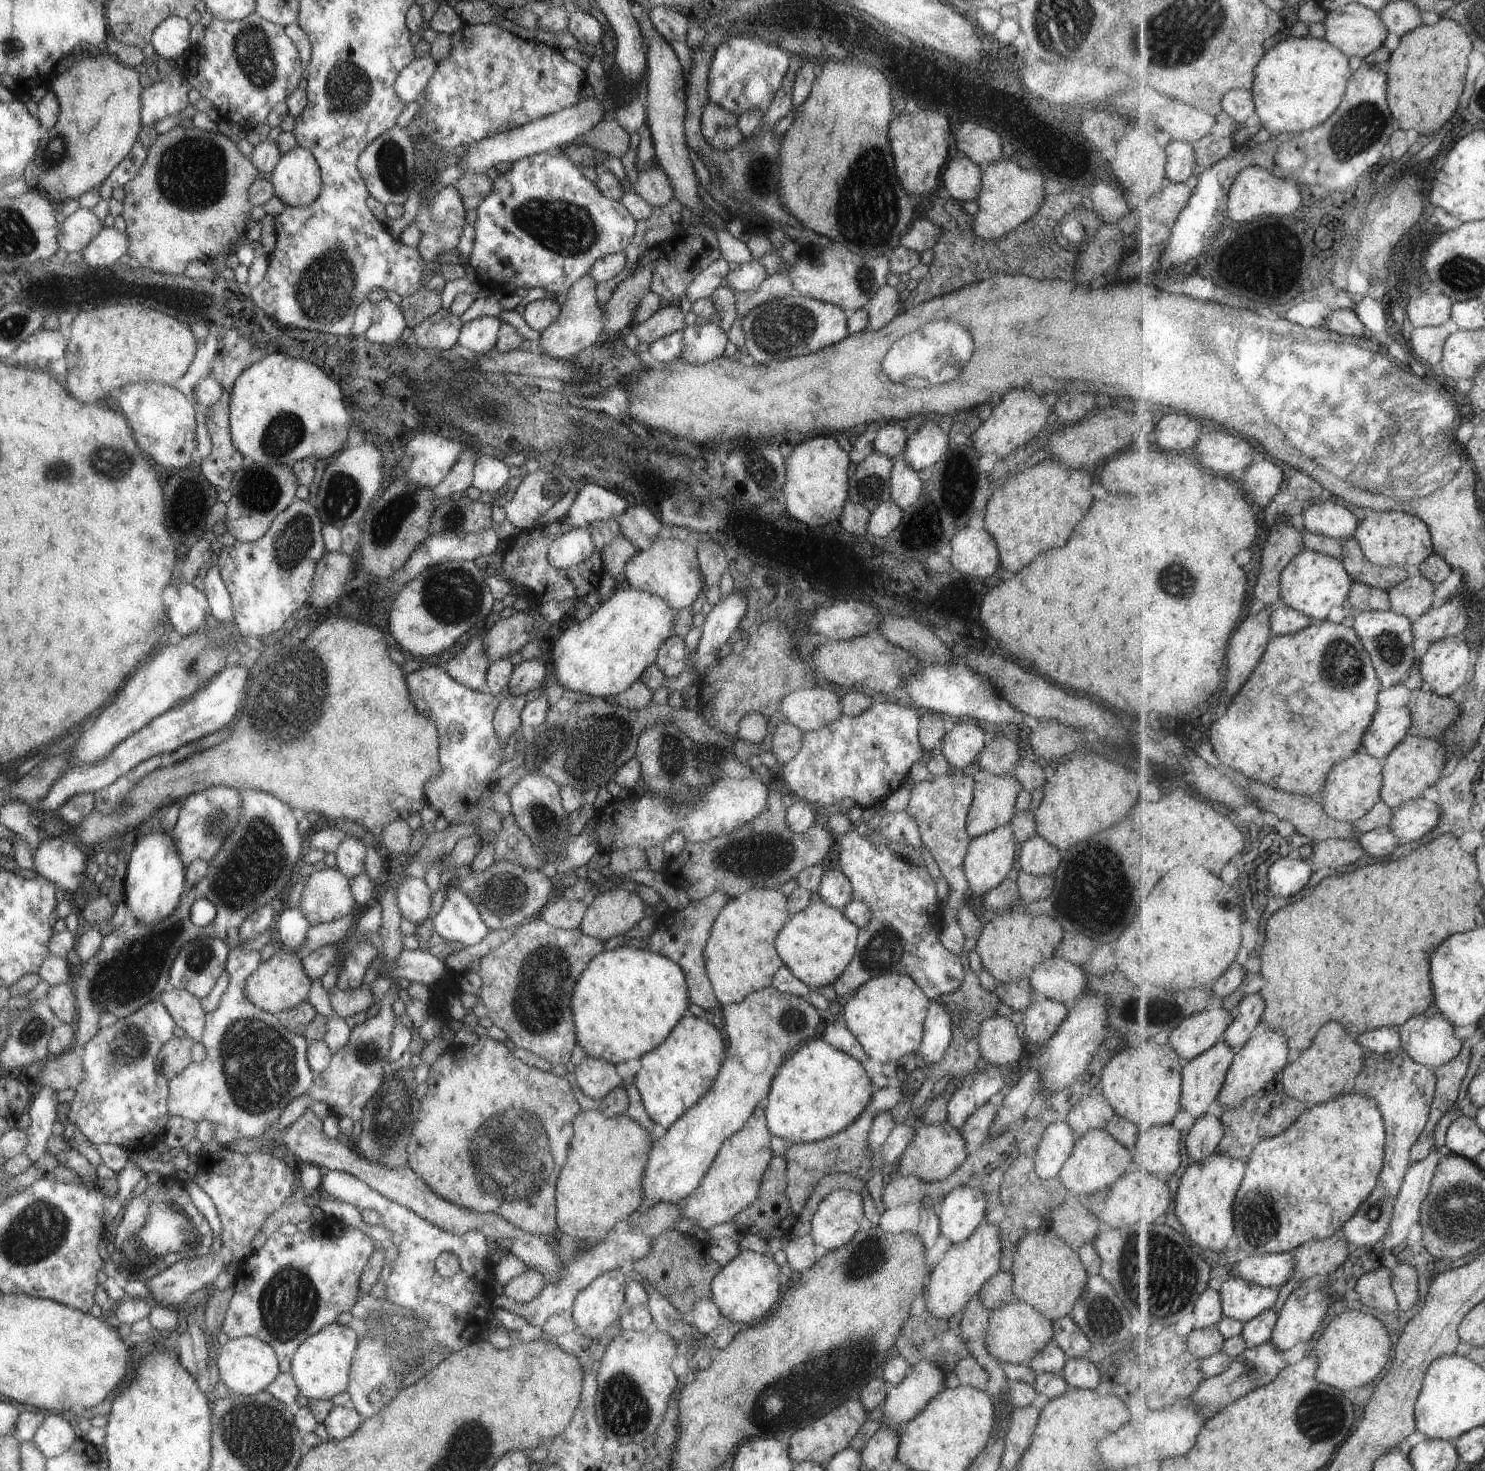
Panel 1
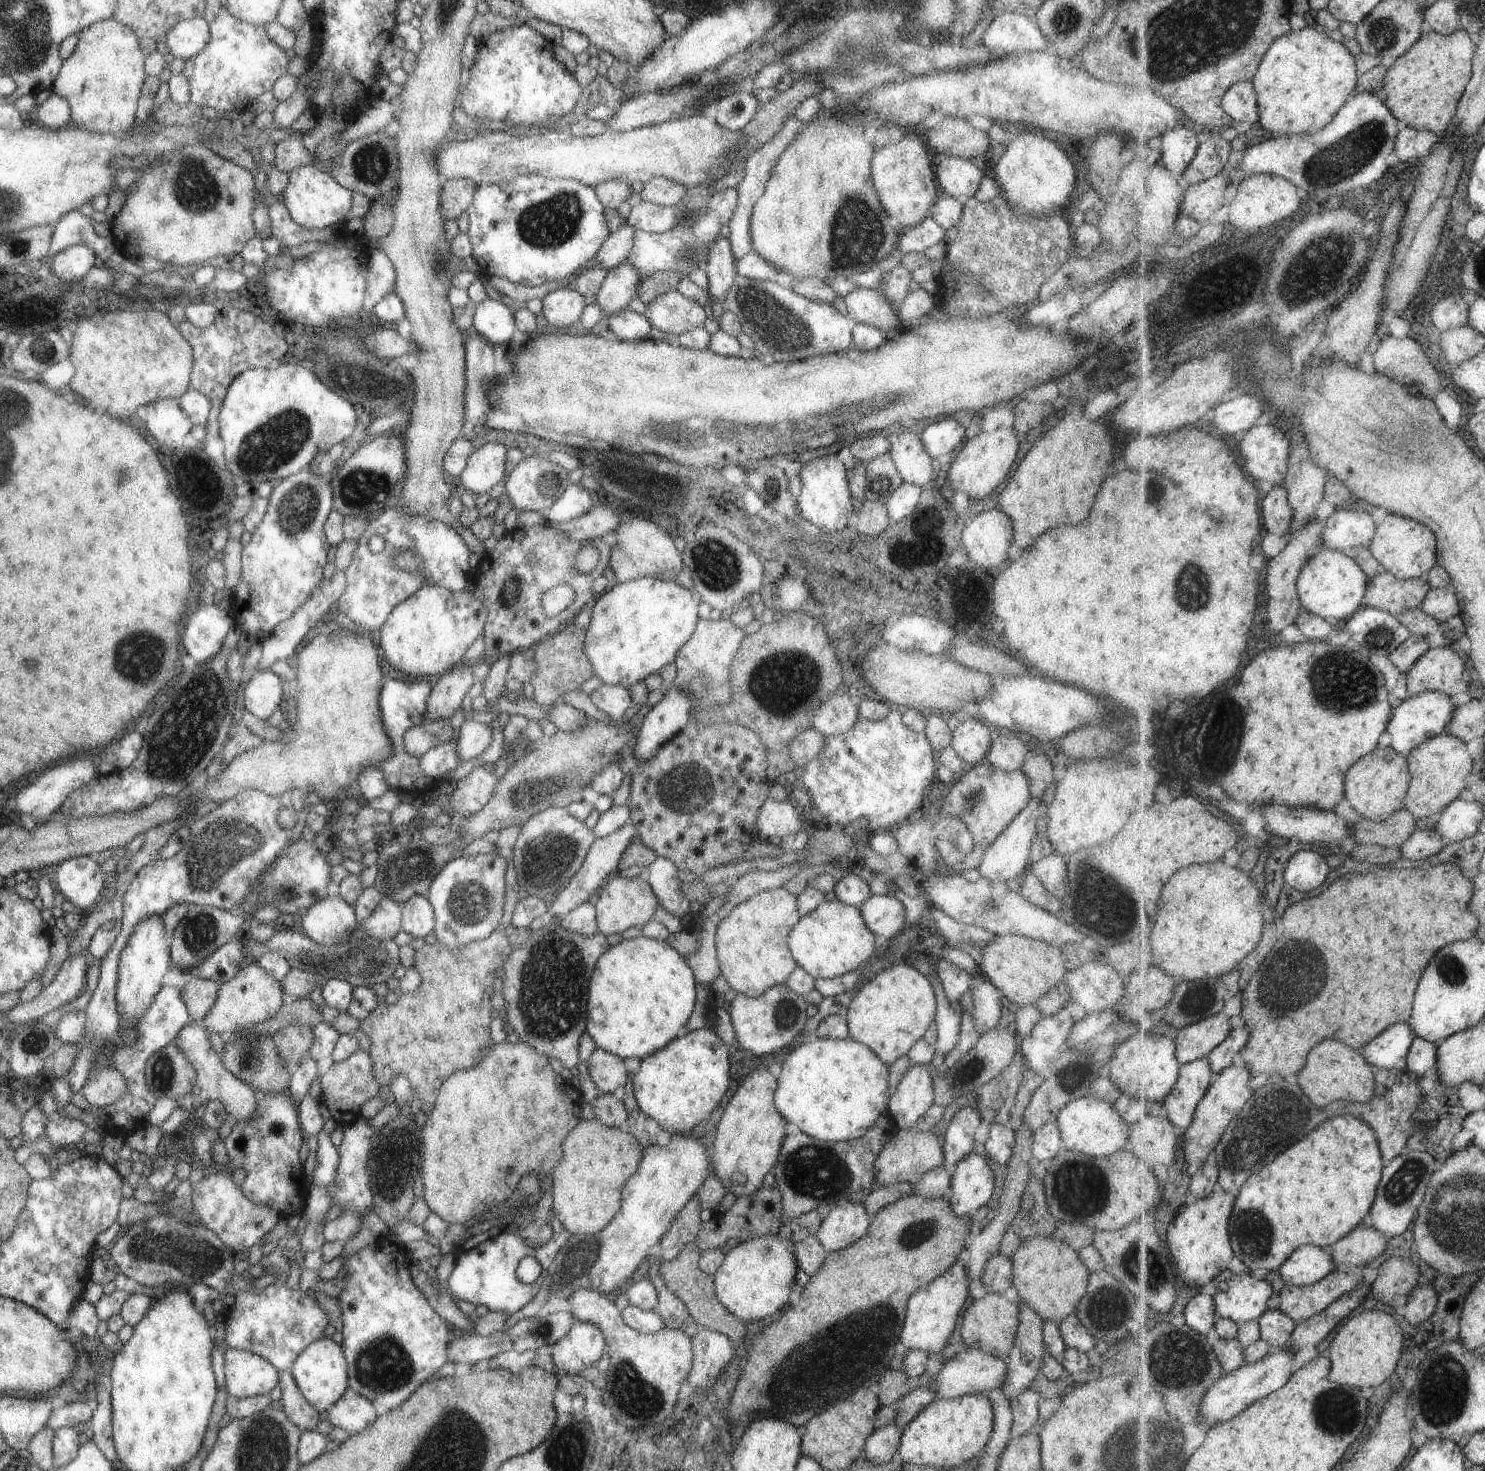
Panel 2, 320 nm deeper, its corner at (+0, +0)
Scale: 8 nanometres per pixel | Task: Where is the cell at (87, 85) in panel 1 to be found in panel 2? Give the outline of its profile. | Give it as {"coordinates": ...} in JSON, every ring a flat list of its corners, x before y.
{"coordinates":[[112,17,98,20,77,34,74,50,62,60,51,83,53,95,64,98,69,105,72,126,99,134,131,130,140,88,147,77,139,39]]}

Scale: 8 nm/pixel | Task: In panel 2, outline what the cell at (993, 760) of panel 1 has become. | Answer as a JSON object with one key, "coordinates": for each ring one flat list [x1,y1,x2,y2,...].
{"coordinates":[[1016,733,1015,736,999,734,995,740,991,741,983,762,989,763,996,769,1012,771,1020,768,1028,753,1023,739,1017,738]]}

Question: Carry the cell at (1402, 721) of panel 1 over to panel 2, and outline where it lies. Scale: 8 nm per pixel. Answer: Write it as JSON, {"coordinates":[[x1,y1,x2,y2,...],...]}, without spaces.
{"coordinates":[[1427,691,1419,696,1407,698,1401,704,1401,708,1395,710,1393,720,1389,721,1387,730,1385,730,1391,735,1391,747,1408,758,1413,749,1420,747,1428,740,1442,734,1447,735,1448,724,1452,721,1455,711,1456,707,1453,700,1444,692]]}

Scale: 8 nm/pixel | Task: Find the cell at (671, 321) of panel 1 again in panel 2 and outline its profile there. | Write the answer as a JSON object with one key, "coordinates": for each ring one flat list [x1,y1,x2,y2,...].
{"coordinates":[[675,289,652,298,644,305,642,315,650,328,677,335,701,327,707,318,699,303,679,294]]}

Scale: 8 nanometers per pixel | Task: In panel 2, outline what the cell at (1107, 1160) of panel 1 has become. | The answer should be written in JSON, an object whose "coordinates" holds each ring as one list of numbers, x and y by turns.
{"coordinates":[[1087,1095,1064,1104,1054,1121,1059,1131,1061,1149,1080,1152,1088,1157,1106,1157,1107,1154,1121,1149,1125,1144,1129,1127,1115,1112,1111,1103]]}

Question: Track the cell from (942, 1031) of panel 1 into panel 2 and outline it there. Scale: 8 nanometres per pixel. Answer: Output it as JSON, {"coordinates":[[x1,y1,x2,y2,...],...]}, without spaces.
{"coordinates":[[913,1064,900,1078,886,1104,896,1130,909,1129,932,1105,932,1078,927,1066]]}

